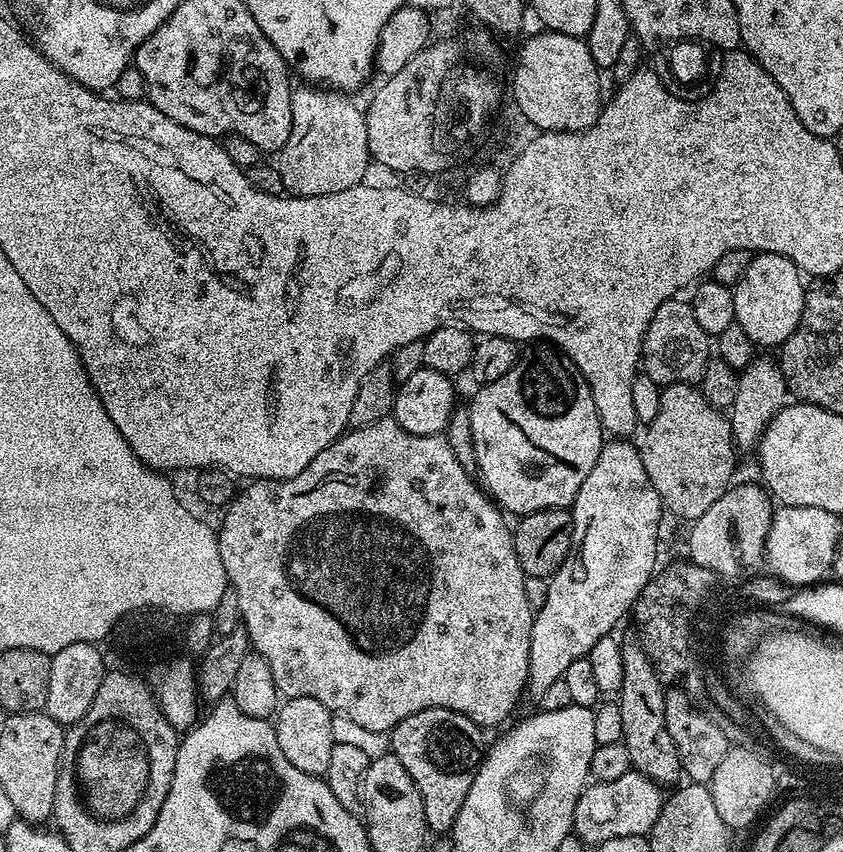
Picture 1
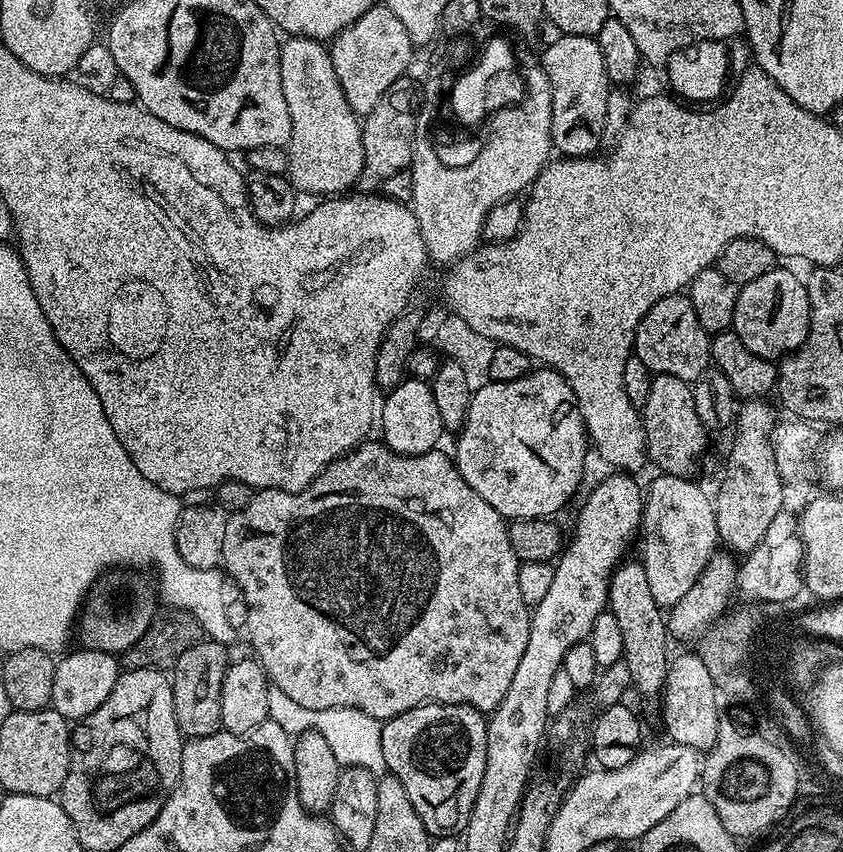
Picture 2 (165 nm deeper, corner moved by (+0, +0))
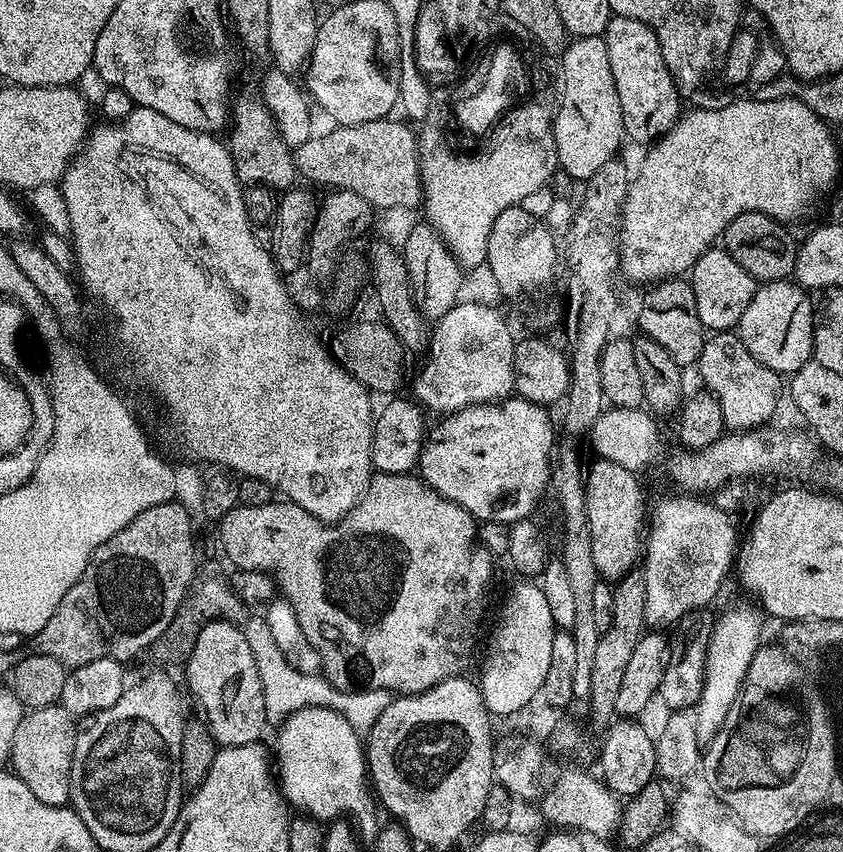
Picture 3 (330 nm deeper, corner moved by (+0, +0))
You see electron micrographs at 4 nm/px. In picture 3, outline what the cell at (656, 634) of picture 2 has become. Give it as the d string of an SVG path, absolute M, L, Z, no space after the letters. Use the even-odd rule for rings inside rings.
M599 458L593 461L584 481L590 554L594 554L597 577L604 582L615 582L633 571L642 560L642 541L646 536L644 492L640 489L641 477L626 470L626 466Z

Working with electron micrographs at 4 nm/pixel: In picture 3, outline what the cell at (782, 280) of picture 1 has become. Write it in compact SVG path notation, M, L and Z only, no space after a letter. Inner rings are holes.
M791 279L769 280L757 287L750 306L742 313L738 335L762 366L781 374L795 374L812 357L814 312L812 316L812 300L808 296L811 295Z

